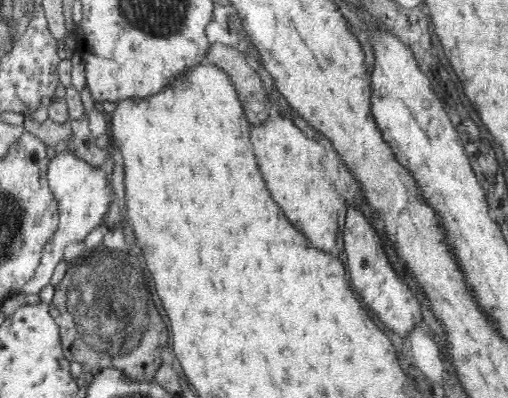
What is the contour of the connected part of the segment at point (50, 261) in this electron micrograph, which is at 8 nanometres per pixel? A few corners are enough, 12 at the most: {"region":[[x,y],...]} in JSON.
{"region":[[55,153],[48,184],[59,225],[21,288],[54,287],[66,276],[63,251],[101,226],[105,175],[78,153]]}

